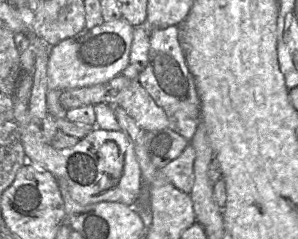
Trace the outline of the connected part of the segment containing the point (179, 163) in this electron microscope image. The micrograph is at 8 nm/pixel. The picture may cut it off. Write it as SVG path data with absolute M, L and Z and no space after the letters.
M189 144L179 157L160 168L159 173L170 184L190 195L194 186L194 160L195 150Z

